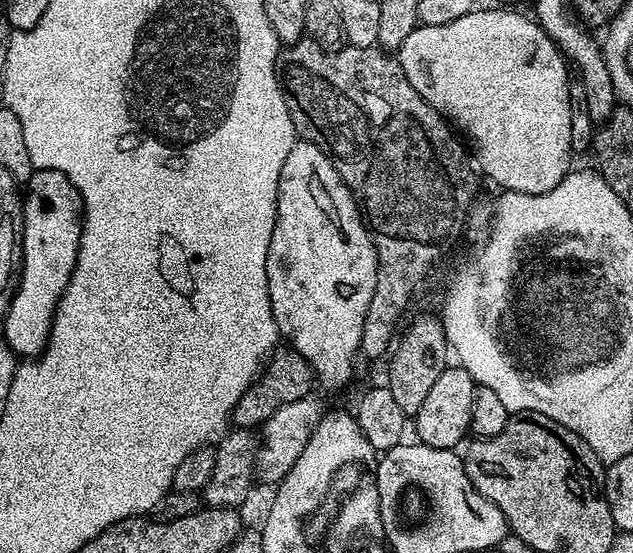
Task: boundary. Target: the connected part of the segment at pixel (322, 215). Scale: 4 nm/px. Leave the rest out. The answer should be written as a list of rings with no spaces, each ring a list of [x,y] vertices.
[[[297,140],[290,148],[290,156],[286,156],[286,164],[282,164],[274,236],[270,236],[270,252],[266,256],[266,280],[279,337],[283,341],[285,338],[285,343],[311,364],[319,385],[346,385],[360,354],[362,320],[366,308],[370,308],[370,296],[374,296],[376,246],[350,188],[338,176],[332,159],[313,142]]]

